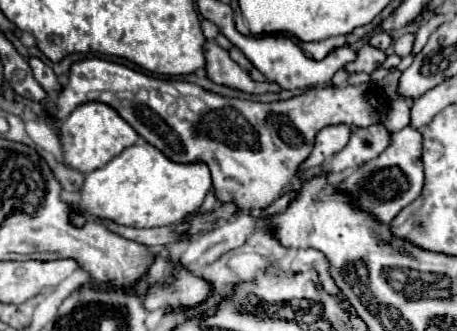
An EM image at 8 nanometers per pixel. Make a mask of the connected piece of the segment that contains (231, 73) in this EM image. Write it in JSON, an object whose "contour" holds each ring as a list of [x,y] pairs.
{"contour":[[[213,40],[205,44],[205,60],[207,60],[207,76],[215,84],[223,84],[249,94],[281,92],[281,88],[275,82],[255,82],[249,76],[249,72],[245,72],[237,62],[233,62],[229,52],[223,50]]]}

